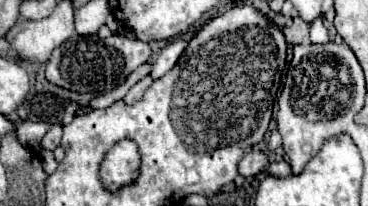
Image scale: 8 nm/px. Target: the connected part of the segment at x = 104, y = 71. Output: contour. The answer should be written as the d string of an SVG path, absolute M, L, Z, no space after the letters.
M75 34L61 46L57 46L47 62L45 76L49 82L73 90L73 92L95 92L105 94L117 86L121 86L127 76L137 70L141 64L149 62L151 46L141 40L131 40L127 36L79 36Z

